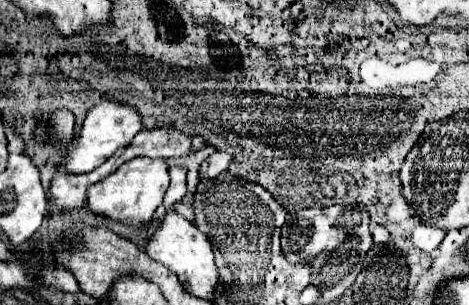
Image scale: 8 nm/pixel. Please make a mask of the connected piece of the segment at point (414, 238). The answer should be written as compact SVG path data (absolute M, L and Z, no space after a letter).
M417 226L417 228L413 228L413 232L411 232L411 242L413 242L413 246L415 246L417 250L431 254L433 250L439 248L443 236L445 236L445 230L441 230L441 228Z

